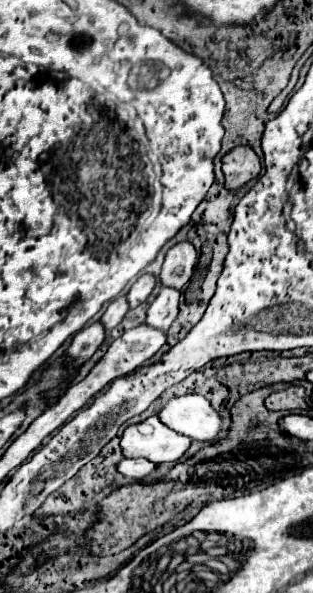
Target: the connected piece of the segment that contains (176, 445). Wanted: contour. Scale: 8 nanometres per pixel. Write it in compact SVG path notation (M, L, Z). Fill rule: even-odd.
M148 417L138 425L130 425L124 429L120 439L124 457L144 457L156 465L160 463L176 463L190 447L190 439L170 431L160 423L160 419Z

